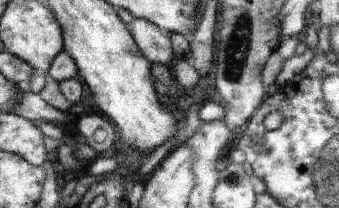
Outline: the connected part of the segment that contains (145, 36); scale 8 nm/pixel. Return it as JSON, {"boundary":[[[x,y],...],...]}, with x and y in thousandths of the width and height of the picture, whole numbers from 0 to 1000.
{"boundary":[[[422,87],[392,91],[381,125],[416,250],[463,313],[499,317],[513,288],[510,221],[496,159]]]}

